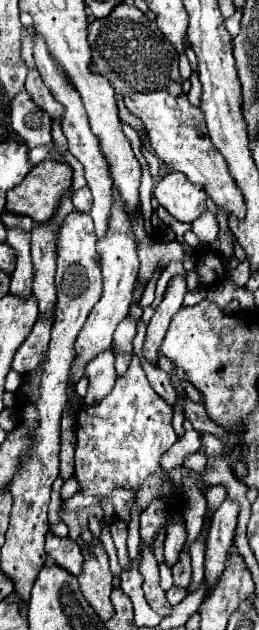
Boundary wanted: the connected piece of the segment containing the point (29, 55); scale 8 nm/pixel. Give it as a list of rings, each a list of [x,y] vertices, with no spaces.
[[[23,30],[23,60],[25,64],[32,70],[36,67],[33,57],[33,40],[31,40],[31,30]]]

